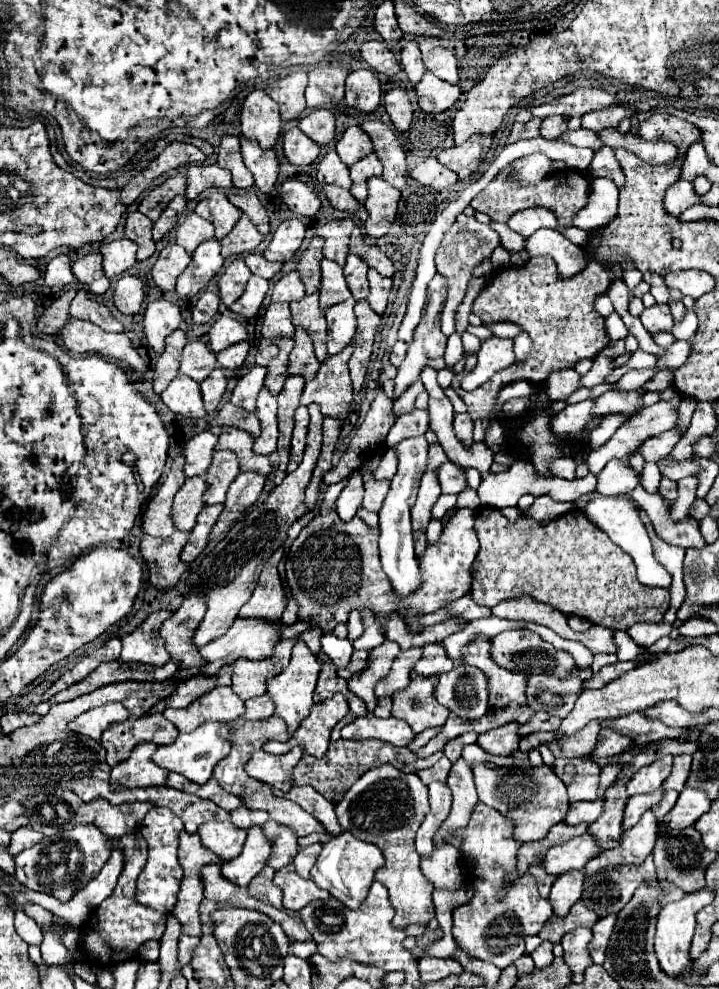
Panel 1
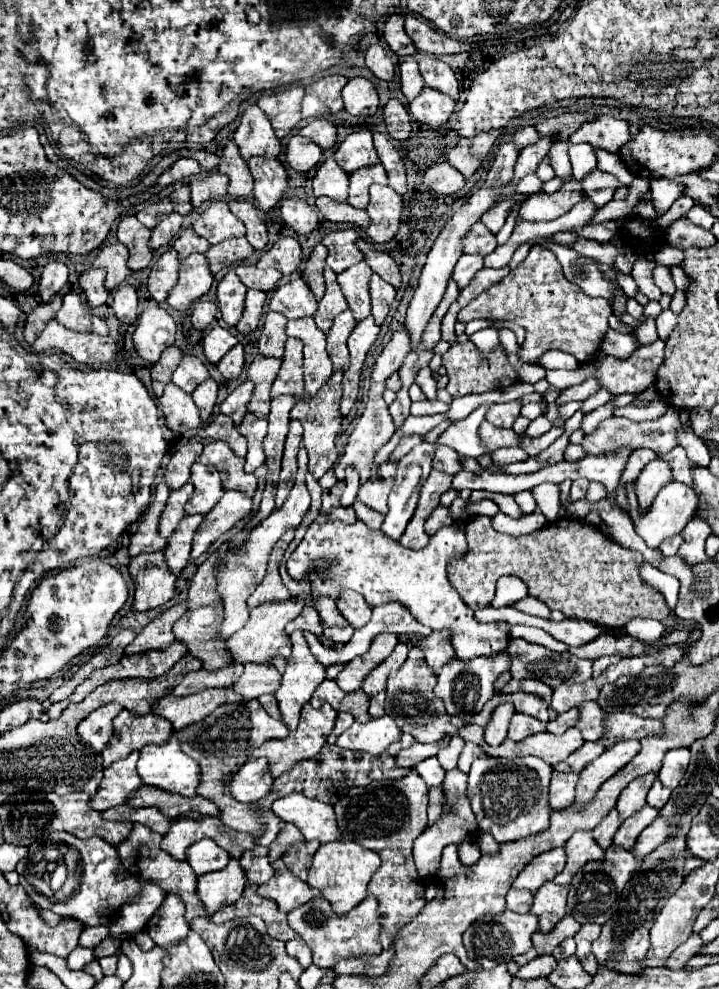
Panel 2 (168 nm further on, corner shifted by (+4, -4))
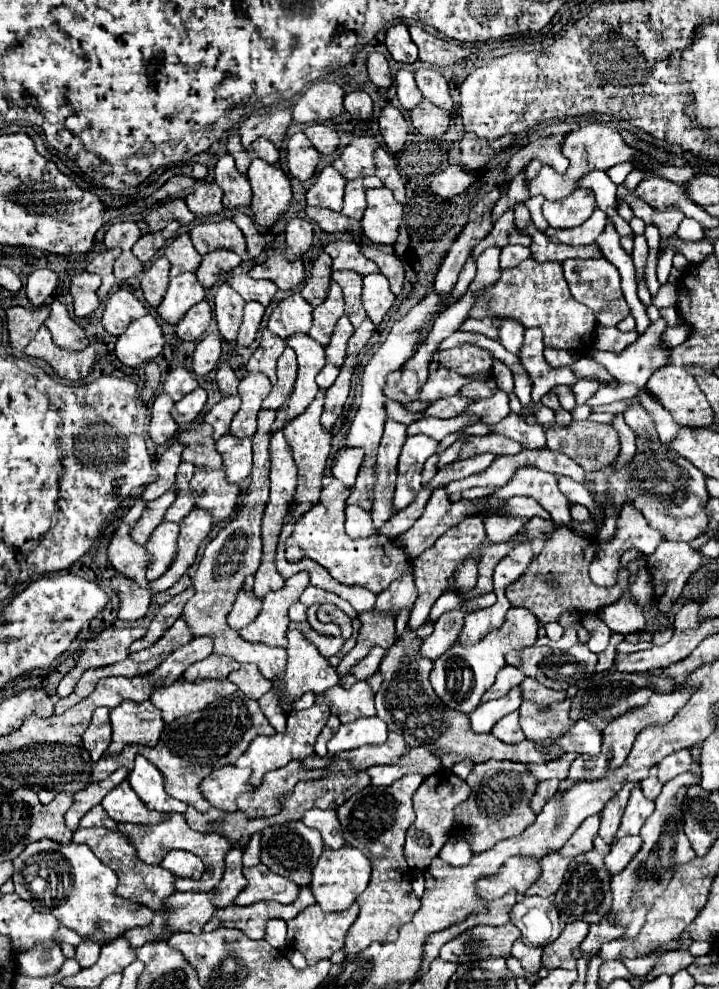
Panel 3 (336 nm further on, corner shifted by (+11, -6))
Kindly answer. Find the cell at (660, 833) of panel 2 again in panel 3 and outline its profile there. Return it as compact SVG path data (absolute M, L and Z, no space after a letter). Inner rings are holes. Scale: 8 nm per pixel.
M629 835L611 845L611 853L605 857L605 865L611 875L619 873L625 869L625 865L631 861L631 857L641 849L641 837L639 835Z

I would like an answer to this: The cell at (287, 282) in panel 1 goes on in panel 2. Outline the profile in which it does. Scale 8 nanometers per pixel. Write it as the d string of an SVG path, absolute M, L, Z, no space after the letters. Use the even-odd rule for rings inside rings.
M292 279L270 295L268 307L270 311L282 313L286 319L302 319L318 311L318 301L302 279Z

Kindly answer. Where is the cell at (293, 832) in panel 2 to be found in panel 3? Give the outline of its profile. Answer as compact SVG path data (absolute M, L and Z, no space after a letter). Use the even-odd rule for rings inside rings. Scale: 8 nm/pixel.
M255 833L249 841L249 845L243 851L243 865L251 867L251 865L259 865L261 863L261 833Z

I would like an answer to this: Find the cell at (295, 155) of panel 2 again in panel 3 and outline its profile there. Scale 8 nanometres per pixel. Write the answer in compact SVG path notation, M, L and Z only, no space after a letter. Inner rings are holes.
M295 133L289 137L287 165L289 165L289 173L295 179L307 181L315 173L319 159L321 155L317 153L317 149L313 149L313 145L309 145L309 139L303 133Z

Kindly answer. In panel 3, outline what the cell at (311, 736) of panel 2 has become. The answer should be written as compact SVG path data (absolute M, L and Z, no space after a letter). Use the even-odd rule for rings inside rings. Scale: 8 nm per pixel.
M317 703L317 705L313 705L309 709L301 709L301 711L291 711L287 715L287 731L285 733L275 733L271 737L257 737L249 745L249 749L243 753L243 757L237 761L237 765L253 769L251 783L255 787L259 787L263 777L265 777L265 773L269 773L273 769L279 769L279 767L285 767L293 759L305 759L305 757L313 755L315 739L321 733L321 729L325 727L325 721L329 717L331 717L329 705L325 705L325 703Z

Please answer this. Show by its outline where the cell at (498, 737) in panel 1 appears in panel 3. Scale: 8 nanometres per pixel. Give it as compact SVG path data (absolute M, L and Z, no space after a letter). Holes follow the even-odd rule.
M513 687L505 697L499 697L499 699L493 699L493 701L487 701L487 703L481 703L471 715L471 729L475 733L491 733L493 725L503 719L505 715L517 711L521 705L521 689L519 687Z

